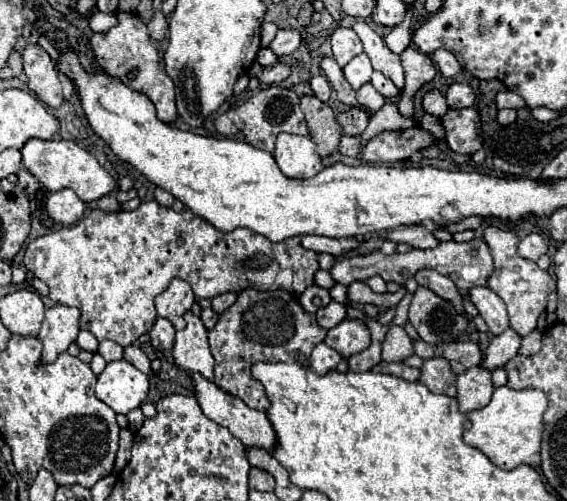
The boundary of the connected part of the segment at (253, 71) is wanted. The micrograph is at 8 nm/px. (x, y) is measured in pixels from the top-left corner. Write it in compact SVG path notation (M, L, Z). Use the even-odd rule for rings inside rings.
M254 63L248 69L248 75L250 77L256 77L264 85L274 85L274 83L284 81L290 75L290 67L288 65L282 65L282 63L276 63L272 67L262 67L260 63Z

